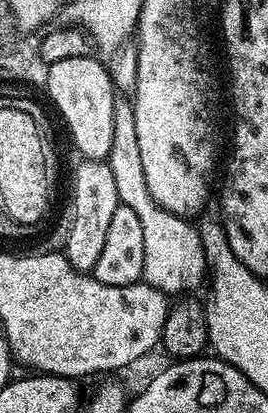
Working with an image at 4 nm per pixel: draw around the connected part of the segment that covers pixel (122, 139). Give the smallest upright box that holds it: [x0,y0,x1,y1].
[107,99,207,291]

